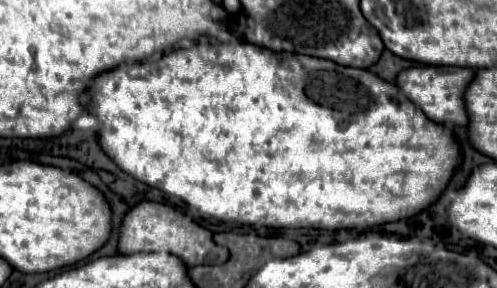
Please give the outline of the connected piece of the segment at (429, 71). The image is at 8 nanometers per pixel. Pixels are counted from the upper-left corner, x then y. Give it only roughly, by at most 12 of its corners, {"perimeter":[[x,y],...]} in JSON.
{"perimeter":[[417,66],[397,86],[433,122],[467,126],[473,68]]}

